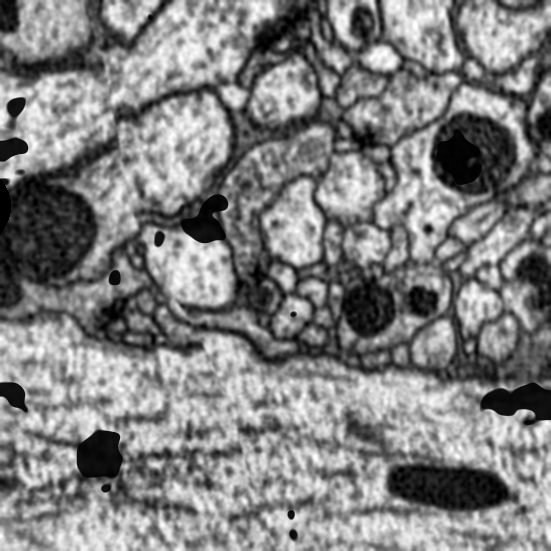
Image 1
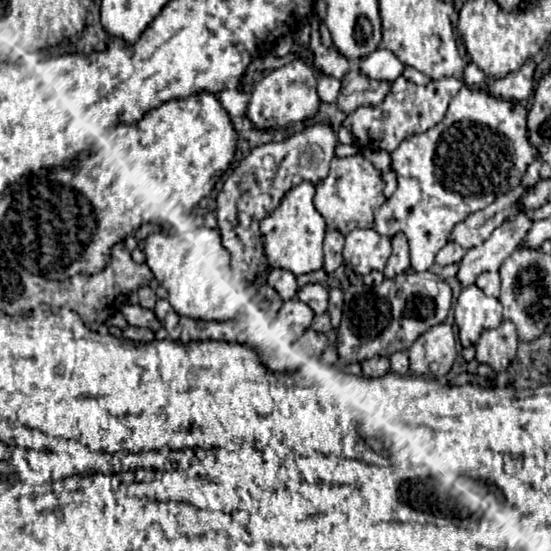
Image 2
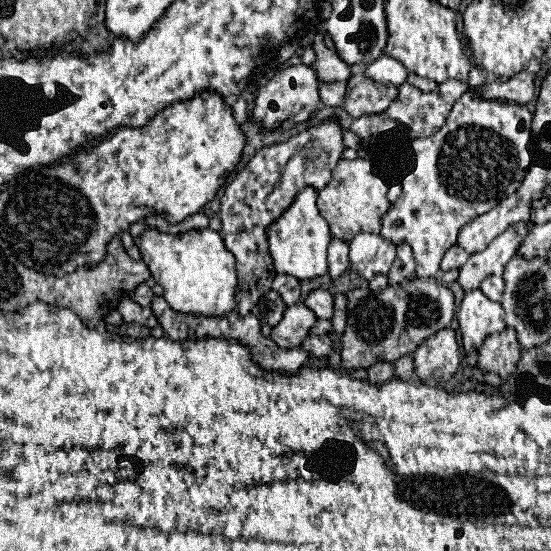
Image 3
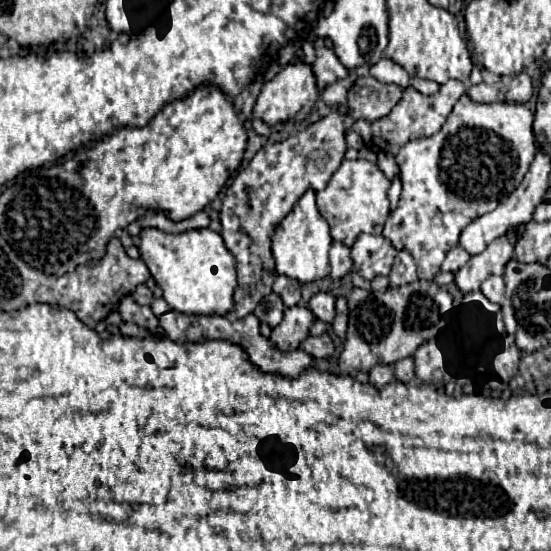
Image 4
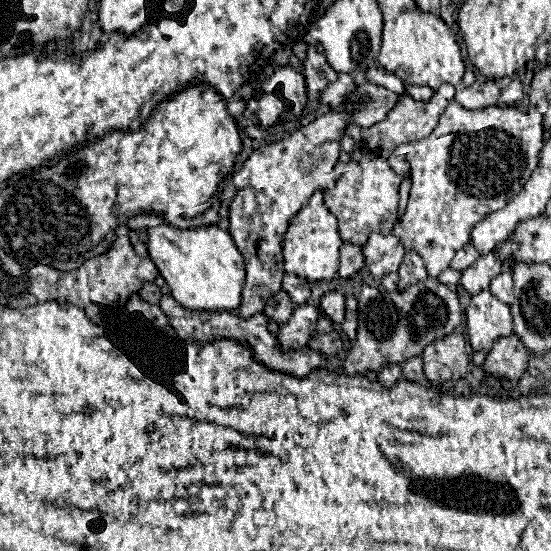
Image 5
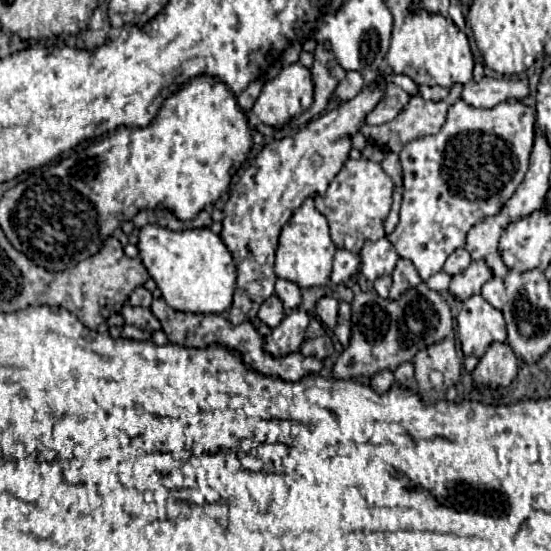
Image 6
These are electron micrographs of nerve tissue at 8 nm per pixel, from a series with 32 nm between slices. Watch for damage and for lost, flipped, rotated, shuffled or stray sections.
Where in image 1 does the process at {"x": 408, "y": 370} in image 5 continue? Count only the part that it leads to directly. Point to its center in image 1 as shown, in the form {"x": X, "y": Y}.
{"x": 400, "y": 356}

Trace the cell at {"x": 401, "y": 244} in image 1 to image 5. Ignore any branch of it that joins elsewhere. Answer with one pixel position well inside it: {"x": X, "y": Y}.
{"x": 412, "y": 270}

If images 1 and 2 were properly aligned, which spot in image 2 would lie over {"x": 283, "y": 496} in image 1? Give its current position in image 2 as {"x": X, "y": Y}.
{"x": 290, "y": 508}

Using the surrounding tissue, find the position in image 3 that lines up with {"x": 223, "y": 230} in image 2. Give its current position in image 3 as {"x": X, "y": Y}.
{"x": 227, "y": 233}

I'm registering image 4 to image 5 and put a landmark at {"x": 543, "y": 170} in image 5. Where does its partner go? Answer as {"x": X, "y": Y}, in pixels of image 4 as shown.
{"x": 535, "y": 173}

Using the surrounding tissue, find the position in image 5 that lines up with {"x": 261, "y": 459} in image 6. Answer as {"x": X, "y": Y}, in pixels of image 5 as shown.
{"x": 269, "y": 456}

